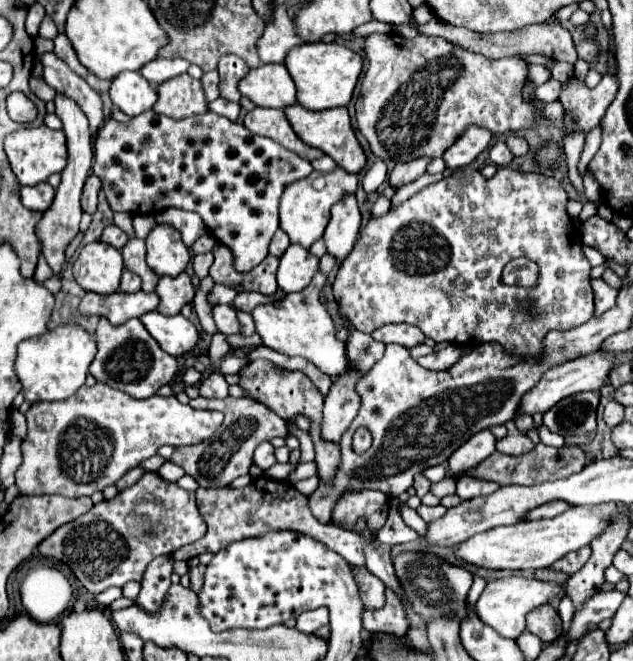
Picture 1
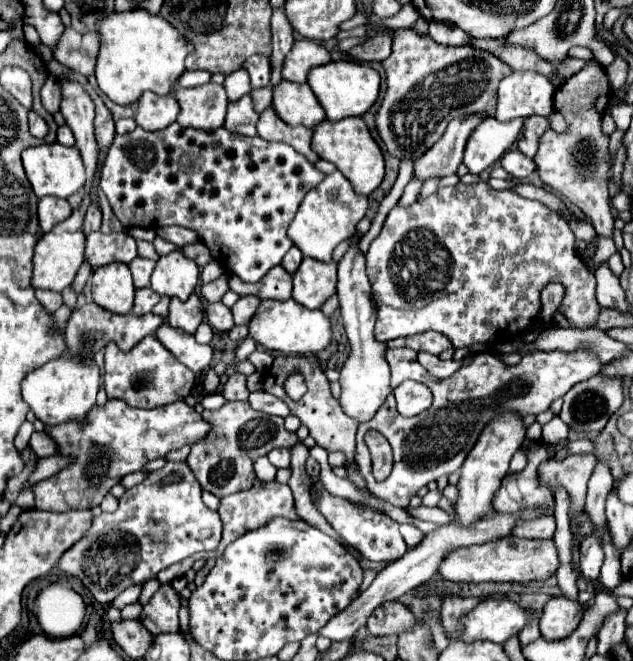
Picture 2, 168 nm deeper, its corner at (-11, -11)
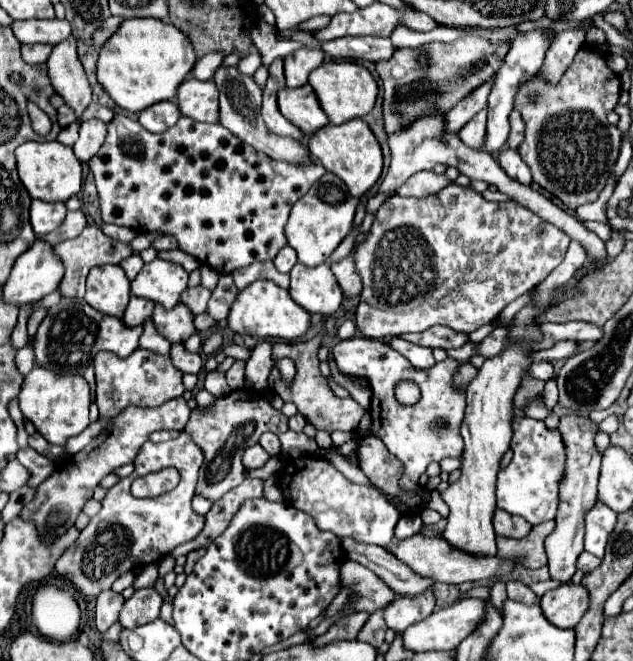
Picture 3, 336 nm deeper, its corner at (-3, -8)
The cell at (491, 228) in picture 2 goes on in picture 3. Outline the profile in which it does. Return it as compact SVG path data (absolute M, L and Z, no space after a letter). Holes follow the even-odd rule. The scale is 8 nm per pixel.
M451 183L439 195L431 195L431 197L423 197L423 199L393 195L375 213L375 221L373 221L373 227L369 229L367 237L361 243L357 243L355 249L353 249L355 269L357 269L357 273L361 277L361 283L363 283L359 305L355 309L355 325L369 339L385 339L385 337L411 333L411 331L425 331L425 329L429 329L433 325L447 325L447 327L451 327L455 331L471 333L471 331L479 329L481 325L493 321L513 299L517 299L519 295L527 293L531 287L537 287L563 261L569 243L571 243L571 237L567 233L563 233L555 225L543 221L539 215L531 213L527 207L523 207L519 203L513 203L513 201L507 201L507 203L485 201L483 195L473 191L471 187L459 187L459 185Z

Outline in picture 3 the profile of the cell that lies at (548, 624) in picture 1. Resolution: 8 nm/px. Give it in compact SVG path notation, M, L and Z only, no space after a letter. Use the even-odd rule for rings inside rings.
M569 581L547 591L539 603L549 623L557 627L575 627L589 605L589 593L583 585Z

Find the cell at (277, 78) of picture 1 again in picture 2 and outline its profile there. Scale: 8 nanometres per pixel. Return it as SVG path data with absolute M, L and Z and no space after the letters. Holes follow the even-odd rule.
M281 80L273 86L273 106L277 116L291 126L303 124L313 128L325 120L325 112L307 84L291 84L289 80Z

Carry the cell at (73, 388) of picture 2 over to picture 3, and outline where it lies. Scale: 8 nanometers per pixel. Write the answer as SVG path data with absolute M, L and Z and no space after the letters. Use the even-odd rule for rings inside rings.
M33 367L33 371L23 381L19 405L25 419L29 419L35 425L37 433L41 433L49 443L55 445L65 445L69 437L79 435L91 423L91 393L87 381L81 375L55 375L43 367Z

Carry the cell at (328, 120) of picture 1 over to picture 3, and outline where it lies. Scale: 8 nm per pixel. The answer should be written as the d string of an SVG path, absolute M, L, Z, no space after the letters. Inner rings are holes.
M351 119L343 125L327 125L325 129L319 129L317 133L311 135L307 147L309 147L311 155L327 171L335 173L337 177L341 177L347 183L349 193L353 197L361 197L363 193L367 193L381 177L383 153L381 153L381 147L379 147L373 131L369 129L369 125L363 119Z

